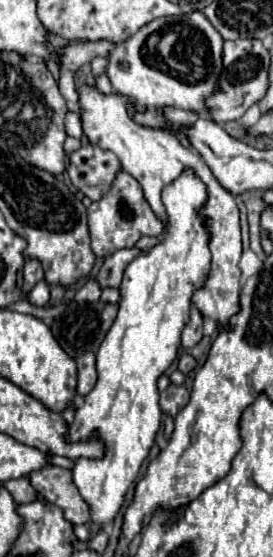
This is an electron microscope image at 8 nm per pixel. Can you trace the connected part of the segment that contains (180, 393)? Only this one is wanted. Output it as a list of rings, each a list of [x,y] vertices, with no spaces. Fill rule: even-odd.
[[[170,384],[164,392],[160,392],[160,408],[168,416],[176,416],[190,400],[190,392],[184,386]]]

